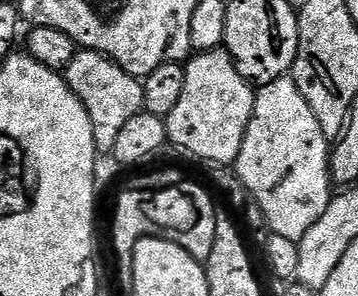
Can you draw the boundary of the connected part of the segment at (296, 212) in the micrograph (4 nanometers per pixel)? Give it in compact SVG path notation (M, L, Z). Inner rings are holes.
M286 75L271 83L260 86L253 99L251 119L247 123L247 131L243 139L243 147L239 147L239 155L235 162L235 172L250 198L261 208L265 221L269 224L268 232L278 233L282 237L301 241L319 218L327 211L330 201L335 196L335 185L330 178L331 142L323 135L323 127L319 127L319 119L315 119L315 111L303 99L303 91Z

